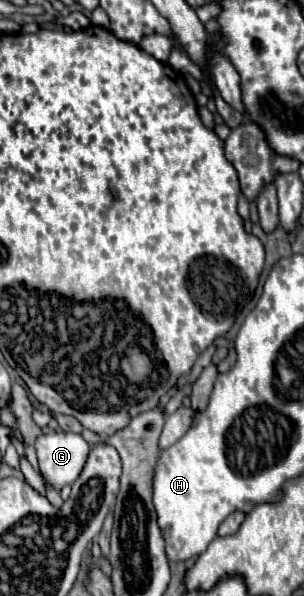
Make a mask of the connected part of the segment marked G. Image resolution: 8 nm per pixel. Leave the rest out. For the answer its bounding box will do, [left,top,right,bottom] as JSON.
[35,431,89,489]

